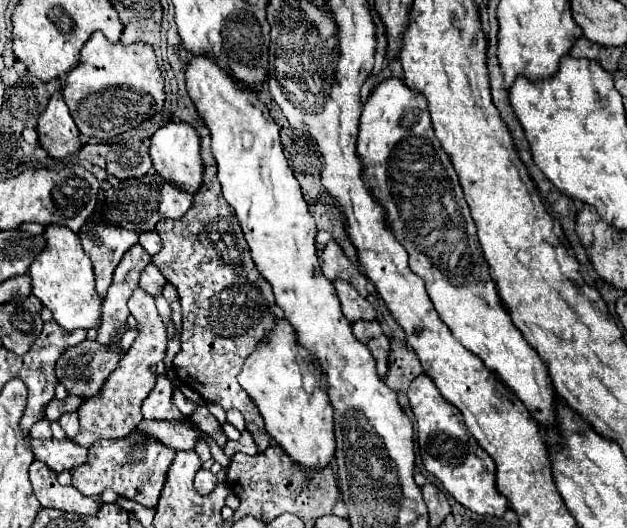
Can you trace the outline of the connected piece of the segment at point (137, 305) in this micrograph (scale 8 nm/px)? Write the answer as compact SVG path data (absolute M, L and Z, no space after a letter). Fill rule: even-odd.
M139 286L129 298L129 310L137 318L137 328L139 328L137 340L127 350L127 354L121 358L121 362L119 362L117 370L111 374L111 378L107 378L99 398L83 402L77 410L81 430L75 436L75 440L87 448L101 438L107 438L107 440L123 438L123 434L129 434L135 428L135 422L141 422L141 418L143 418L139 412L141 402L149 396L149 392L155 386L155 374L151 372L151 366L165 358L167 330L155 308L153 296Z

